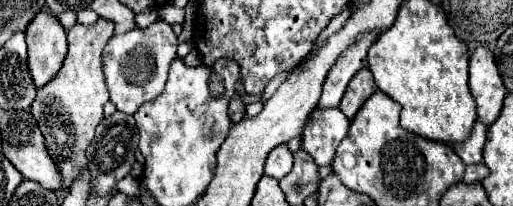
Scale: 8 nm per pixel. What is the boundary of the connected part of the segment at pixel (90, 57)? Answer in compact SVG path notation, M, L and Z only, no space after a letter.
M100 18L92 26L72 26L68 30L68 54L64 58L64 64L60 72L44 84L44 88L38 90L36 100L30 106L30 114L36 118L50 156L60 168L60 174L64 176L62 188L68 188L72 180L82 172L86 162L86 148L94 138L94 130L100 124L102 108L108 102L108 88L104 80L104 68L102 68L102 50L104 44L114 34L114 24Z

